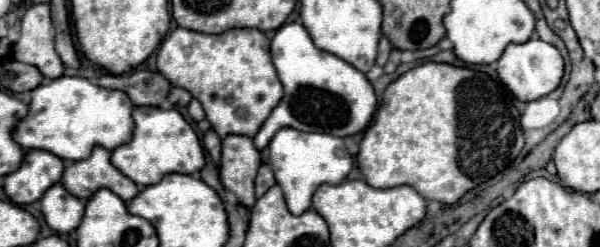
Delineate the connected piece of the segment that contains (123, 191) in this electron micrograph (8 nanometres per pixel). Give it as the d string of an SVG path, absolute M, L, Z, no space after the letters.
M97 146L93 148L89 158L77 160L65 166L63 178L61 178L63 188L81 200L91 198L91 194L99 188L109 188L125 202L135 198L135 194L139 192L139 186L131 182L125 174L115 170L115 166L111 166L109 156L111 156L109 150Z

